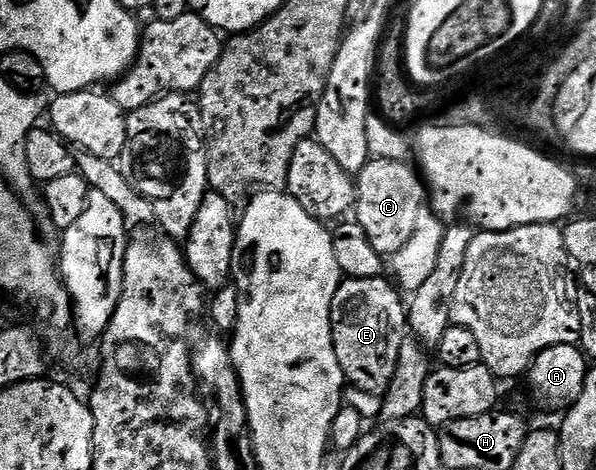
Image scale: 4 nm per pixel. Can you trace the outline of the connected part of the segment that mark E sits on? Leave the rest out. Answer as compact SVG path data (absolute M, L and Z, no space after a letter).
M386 276L340 280L337 295L333 295L331 330L337 363L346 384L352 389L382 398L393 383L393 371L397 369L401 343L409 337L407 305L400 290Z

